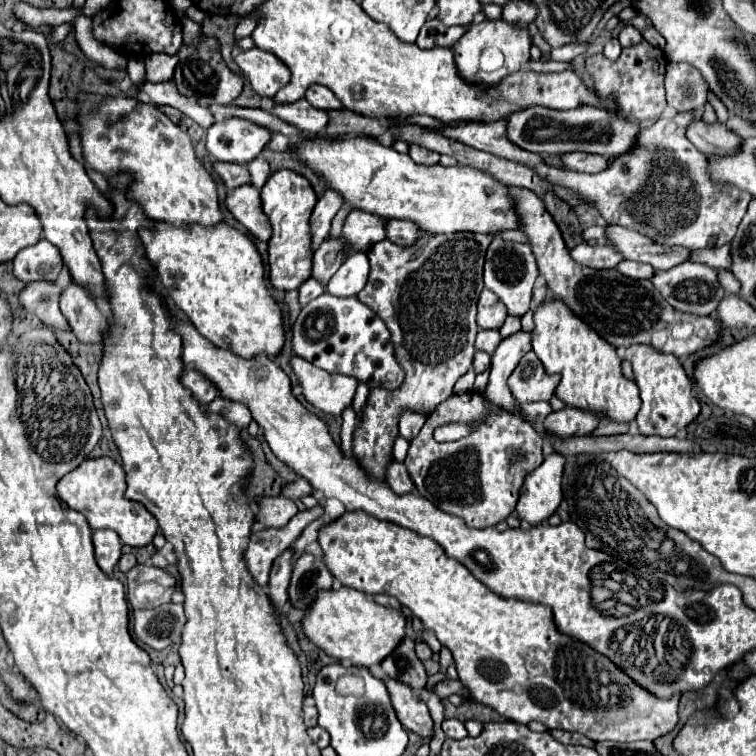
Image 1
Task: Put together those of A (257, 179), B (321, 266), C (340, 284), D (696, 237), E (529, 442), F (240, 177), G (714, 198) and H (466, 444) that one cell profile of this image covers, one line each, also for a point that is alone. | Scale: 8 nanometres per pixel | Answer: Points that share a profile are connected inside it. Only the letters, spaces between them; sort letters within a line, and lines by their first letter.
A
B
C
D G
E H
F

